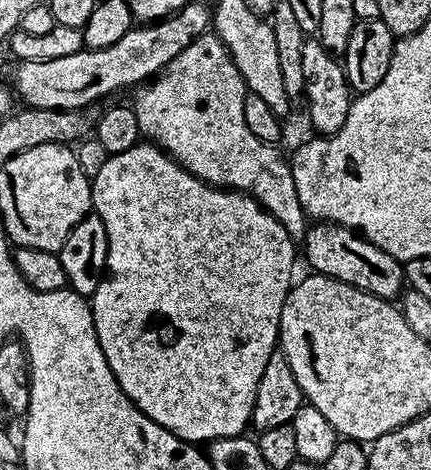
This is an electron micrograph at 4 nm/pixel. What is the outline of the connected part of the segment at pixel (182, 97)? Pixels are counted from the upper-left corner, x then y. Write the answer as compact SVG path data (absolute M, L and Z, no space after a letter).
M215 33L200 35L174 61L164 68L159 77L139 88L140 96L134 102L141 136L147 137L160 150L165 151L194 177L213 187L242 191L252 196L261 207L274 216L290 233L293 241L303 240L306 230L306 216L298 201L298 189L294 189L294 177L289 160L279 146L258 141L246 126L246 116L242 113L246 88L244 78L238 73L234 61L228 56L223 41Z

